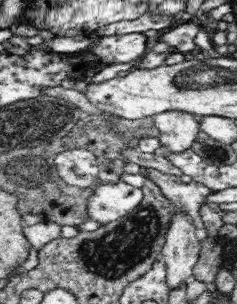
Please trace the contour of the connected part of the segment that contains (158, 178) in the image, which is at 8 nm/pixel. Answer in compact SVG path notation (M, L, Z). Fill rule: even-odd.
M143 168L143 176L153 182L153 185L157 185L161 193L172 203L181 203L191 218L200 216L201 202L212 193L207 187L195 181L183 184L179 177L163 174L153 168Z

